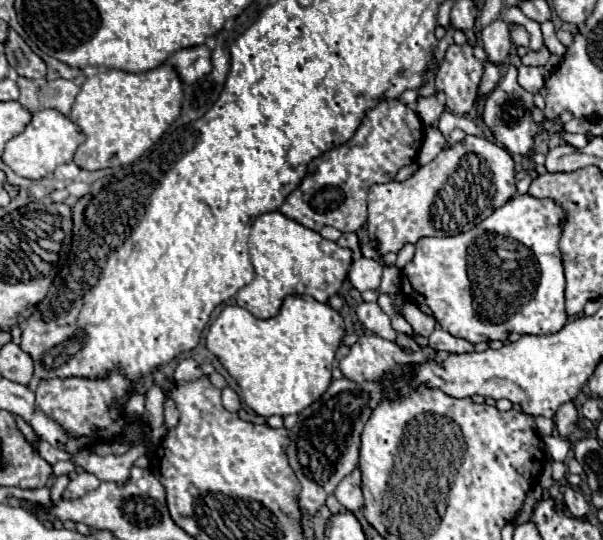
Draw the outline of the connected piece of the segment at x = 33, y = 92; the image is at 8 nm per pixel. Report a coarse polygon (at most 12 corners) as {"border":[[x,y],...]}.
{"border":[[20,76],[20,102],[30,112],[38,106],[38,86]]}

